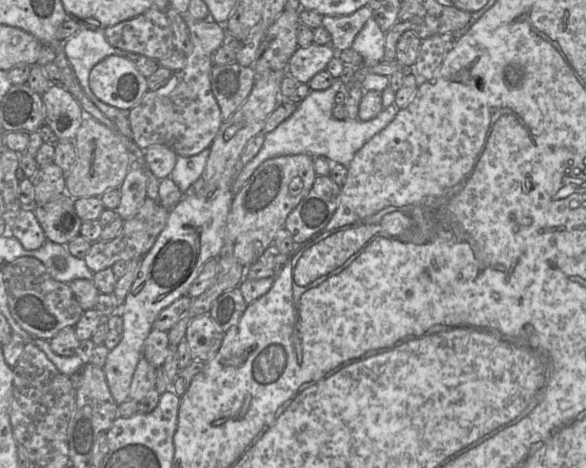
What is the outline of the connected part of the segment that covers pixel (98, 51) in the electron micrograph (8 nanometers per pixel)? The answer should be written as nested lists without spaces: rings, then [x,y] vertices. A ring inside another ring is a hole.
[[[81,29],[75,35],[62,40],[62,43],[83,91],[98,109],[112,121],[120,114],[128,112],[100,101],[89,86],[89,75],[92,68],[106,57],[117,55],[128,59],[132,52],[110,45],[100,29]]]

